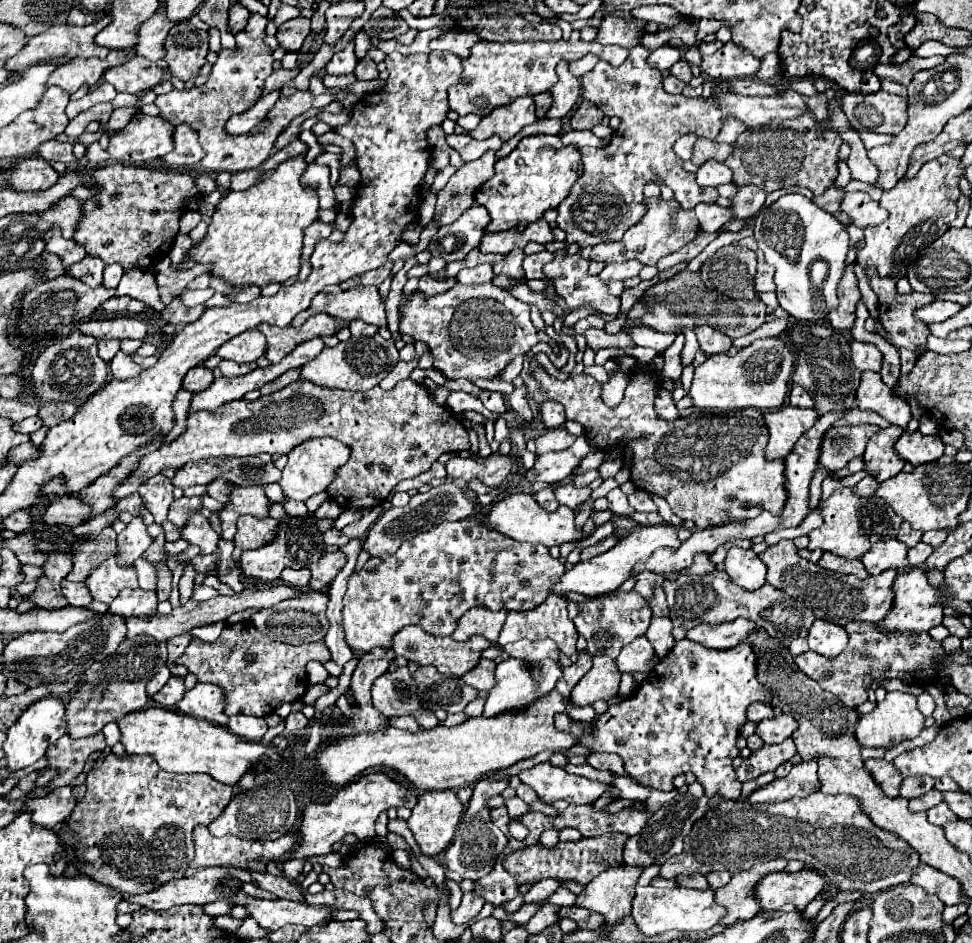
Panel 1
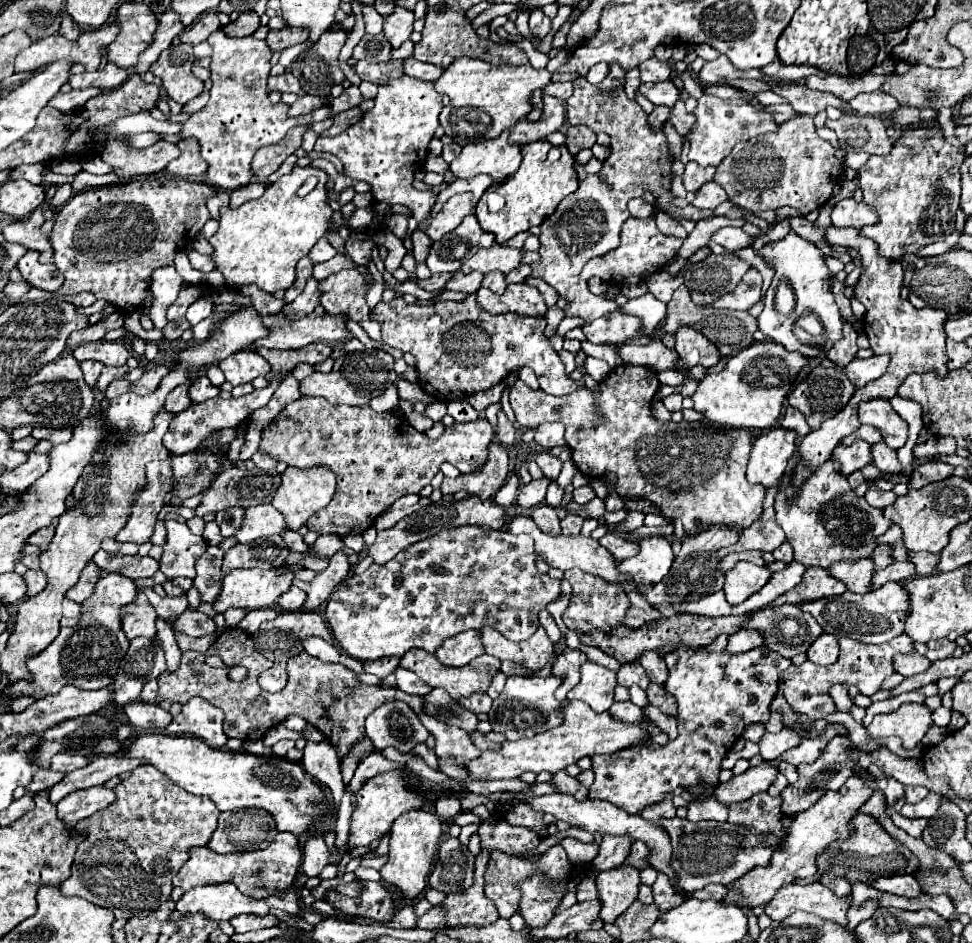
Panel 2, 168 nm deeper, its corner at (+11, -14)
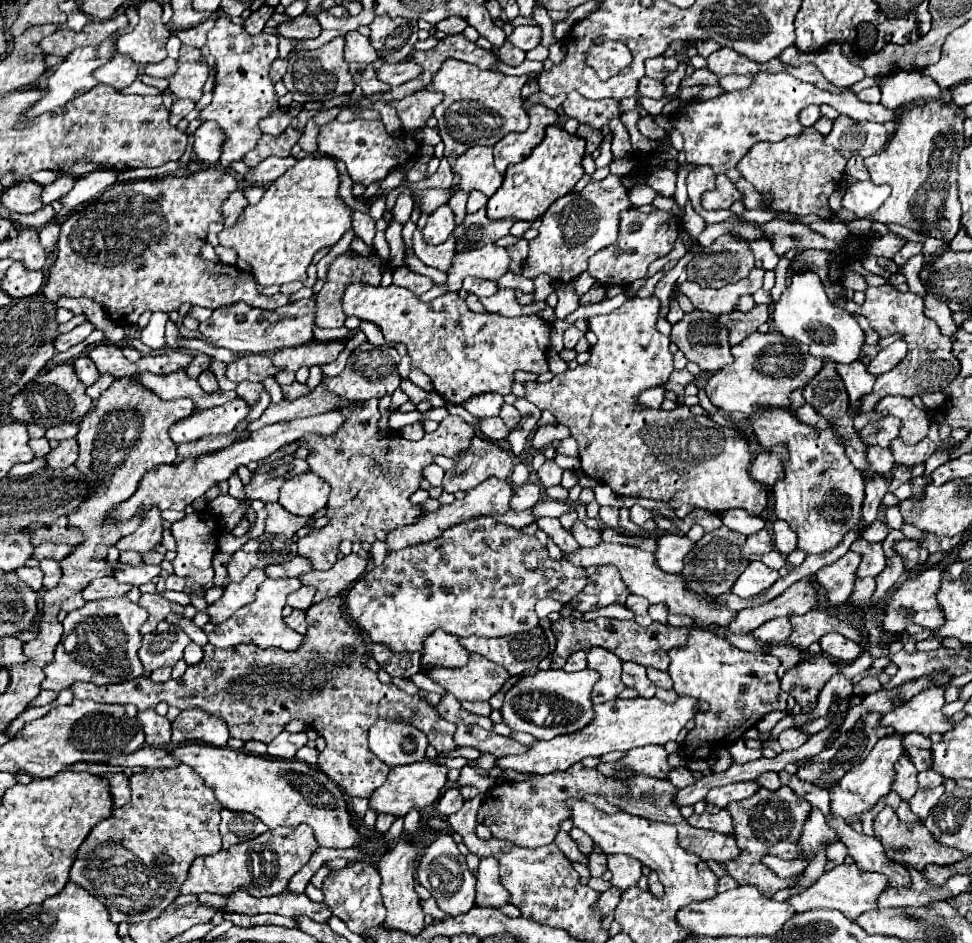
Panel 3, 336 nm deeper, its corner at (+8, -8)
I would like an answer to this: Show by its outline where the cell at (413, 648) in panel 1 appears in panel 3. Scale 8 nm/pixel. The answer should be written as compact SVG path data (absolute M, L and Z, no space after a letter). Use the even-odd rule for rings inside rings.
M471 655L469 663L465 667L461 667L461 669L435 667L433 671L429 671L429 677L435 683L439 683L441 687L445 687L449 693L453 693L457 697L457 701L489 701L511 675L501 665L491 663L481 655Z

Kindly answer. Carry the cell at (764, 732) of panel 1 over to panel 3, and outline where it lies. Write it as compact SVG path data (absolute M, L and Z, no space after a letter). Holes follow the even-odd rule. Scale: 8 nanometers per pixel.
M785 729L785 731L777 737L777 741L781 743L783 751L791 751L791 749L799 749L809 737L811 737L809 733L803 733L803 731L799 731L799 729Z

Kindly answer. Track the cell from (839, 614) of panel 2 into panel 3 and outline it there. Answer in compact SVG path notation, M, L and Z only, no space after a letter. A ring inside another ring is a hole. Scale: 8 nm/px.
M929 567L927 571L923 571L919 577L915 577L913 581L905 581L891 597L889 597L889 605L885 609L885 617L883 617L883 627L885 631L891 633L901 633L905 631L905 627L909 623L917 623L921 627L927 629L939 629L943 625L943 613L941 613L941 605L937 605L937 589L941 587L941 577L943 577L943 567Z

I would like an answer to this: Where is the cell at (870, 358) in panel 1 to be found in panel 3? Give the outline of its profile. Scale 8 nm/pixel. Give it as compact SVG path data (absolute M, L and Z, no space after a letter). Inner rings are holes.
M895 341L895 343L891 343L889 347L883 347L883 349L877 353L877 357L869 363L867 371L873 373L873 375L887 373L887 371L893 369L905 355L907 355L907 345L905 345L905 341Z

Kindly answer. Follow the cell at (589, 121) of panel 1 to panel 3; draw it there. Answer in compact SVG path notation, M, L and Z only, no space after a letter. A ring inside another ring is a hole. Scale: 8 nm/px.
M579 125L577 135L583 137L583 139L587 141L587 147L585 147L585 149L587 149L589 155L591 155L595 149L601 147L601 141L603 141L603 133L601 133L601 129L593 129L593 127L589 127L589 125Z

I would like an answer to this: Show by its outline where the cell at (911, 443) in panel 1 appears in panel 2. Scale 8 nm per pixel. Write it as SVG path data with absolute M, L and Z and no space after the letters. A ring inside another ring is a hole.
M926 461L922 465L918 465L910 477L908 477L908 487L910 489L920 489L928 483L934 483L934 481L942 481L946 477L952 475L952 465L946 465L946 463L938 463L938 461Z

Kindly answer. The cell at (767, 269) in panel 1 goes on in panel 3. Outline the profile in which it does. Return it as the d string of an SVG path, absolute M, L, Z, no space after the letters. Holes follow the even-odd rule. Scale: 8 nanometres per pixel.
M754 267L751 275L747 279L741 279L735 285L725 285L721 289L711 289L711 287L699 287L693 281L685 281L679 287L681 295L687 295L689 301L695 305L699 311L709 311L713 315L729 313L735 309L737 301L745 293L755 293L763 285L763 268Z

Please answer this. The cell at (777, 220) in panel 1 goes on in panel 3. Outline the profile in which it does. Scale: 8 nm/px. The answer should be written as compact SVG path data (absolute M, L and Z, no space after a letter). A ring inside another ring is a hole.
M799 271L793 275L791 285L781 295L781 301L773 307L773 325L789 339L807 343L811 347L811 355L821 359L831 359L835 363L853 363L861 359L861 349L865 345L865 333L861 331L857 319L837 305L829 303L829 297L825 295L825 289L821 285L821 279L811 271ZM817 331L829 331L827 341L817 341Z

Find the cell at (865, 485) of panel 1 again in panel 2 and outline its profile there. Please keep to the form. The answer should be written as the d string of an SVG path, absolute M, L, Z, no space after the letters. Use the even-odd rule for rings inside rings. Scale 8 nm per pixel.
M874 484L868 488L864 498L871 506L884 509L888 505L894 503L894 501L897 499L897 496L893 491L883 491Z

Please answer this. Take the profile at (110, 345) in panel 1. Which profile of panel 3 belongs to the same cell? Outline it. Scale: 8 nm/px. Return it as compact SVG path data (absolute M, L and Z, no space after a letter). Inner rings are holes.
M81 355L73 361L73 369L75 369L75 375L81 379L83 385L93 385L97 379L99 379L99 371L97 367L93 365L93 361L87 357L87 355Z

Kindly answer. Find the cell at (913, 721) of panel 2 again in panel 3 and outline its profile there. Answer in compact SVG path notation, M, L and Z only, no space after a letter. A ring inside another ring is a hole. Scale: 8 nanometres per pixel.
M929 687L911 697L905 705L883 715L881 723L891 725L897 733L947 733L953 729L953 721L943 715L945 689Z

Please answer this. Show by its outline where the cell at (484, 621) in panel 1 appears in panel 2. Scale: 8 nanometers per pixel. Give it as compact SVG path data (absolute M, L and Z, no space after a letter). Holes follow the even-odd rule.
M462 631L454 637L448 637L442 647L436 651L436 657L440 663L450 665L450 667L462 667L468 665L472 659L482 655L482 641L478 639L480 631Z

